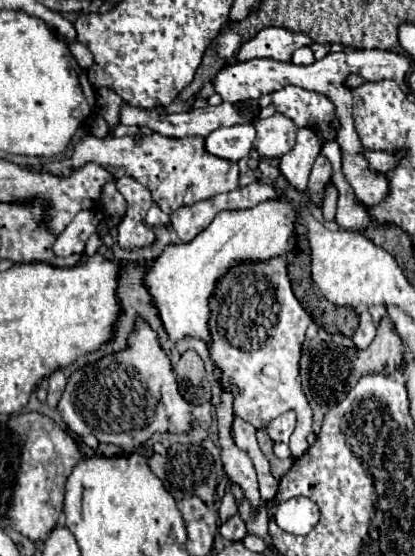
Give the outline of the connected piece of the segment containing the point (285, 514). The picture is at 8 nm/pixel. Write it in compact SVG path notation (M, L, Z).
M297 497L281 503L271 499L265 507L269 519L291 535L307 535L319 521L319 507L307 497Z

